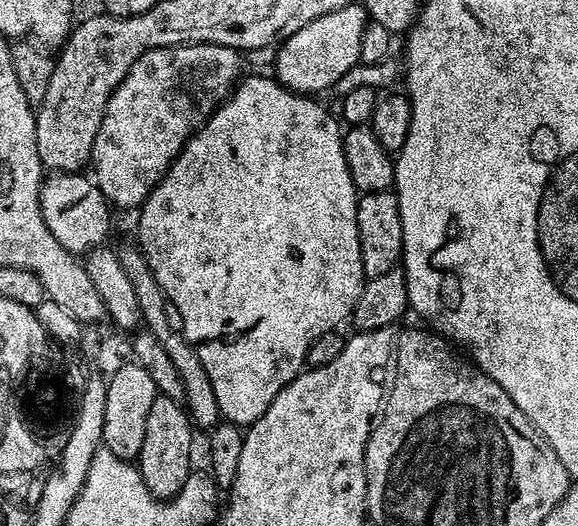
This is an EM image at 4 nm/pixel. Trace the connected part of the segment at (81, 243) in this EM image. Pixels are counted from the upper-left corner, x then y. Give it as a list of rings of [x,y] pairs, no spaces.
[[[55,172],[48,177],[49,180],[47,178],[41,184],[40,191],[40,208],[47,228],[63,248],[75,255],[97,248],[105,242],[103,239],[110,229],[110,210],[112,210],[100,187],[89,176],[86,178],[83,175],[77,172]]]

